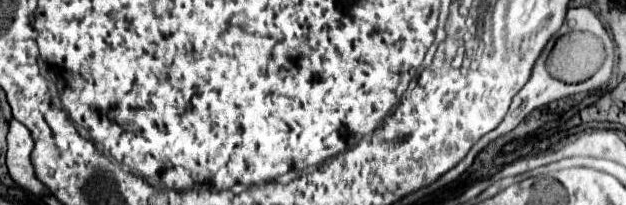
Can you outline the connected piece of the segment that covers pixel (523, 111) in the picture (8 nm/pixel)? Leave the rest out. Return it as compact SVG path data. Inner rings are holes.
M544 53L536 61L532 77L528 79L528 83L512 99L512 105L510 105L508 115L504 117L504 121L494 131L490 131L490 141L494 141L496 137L512 131L536 107L542 107L542 105L546 105L550 101L556 101L556 99L562 99L562 97L570 97L574 93L588 91L588 89L590 89L588 83L568 85L568 83L562 83L562 81L550 77L550 73L546 71L546 53Z

